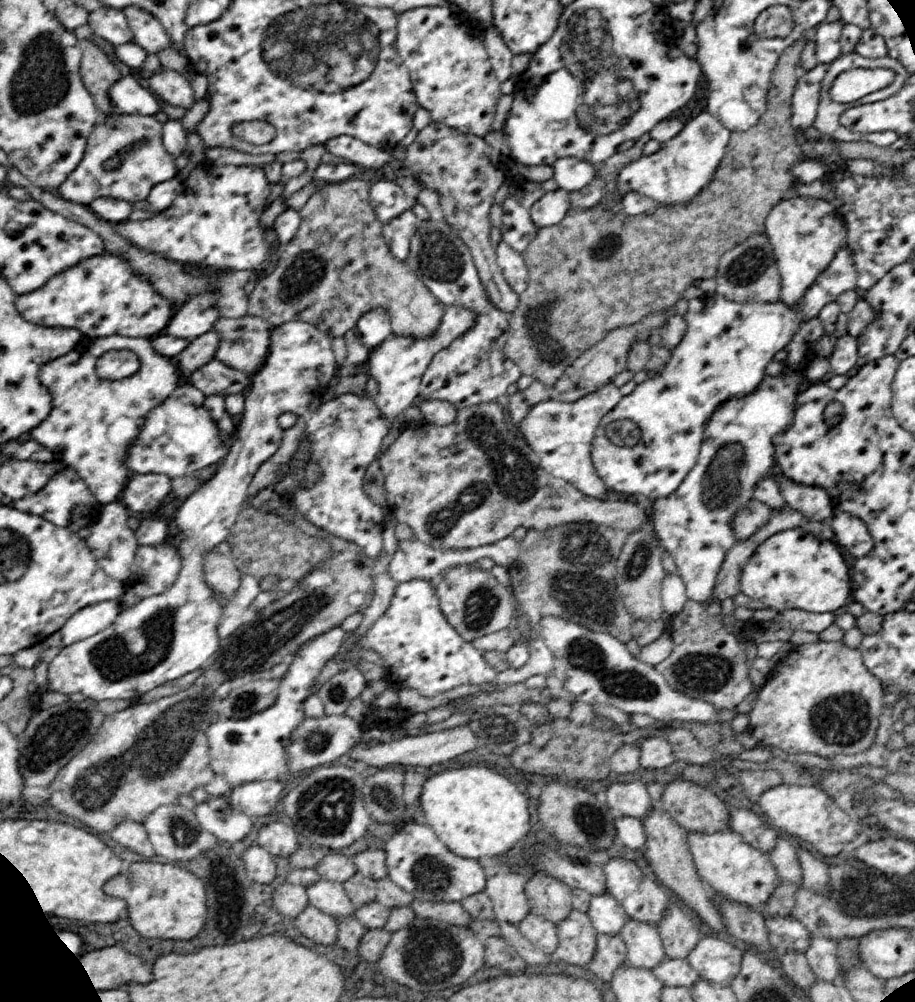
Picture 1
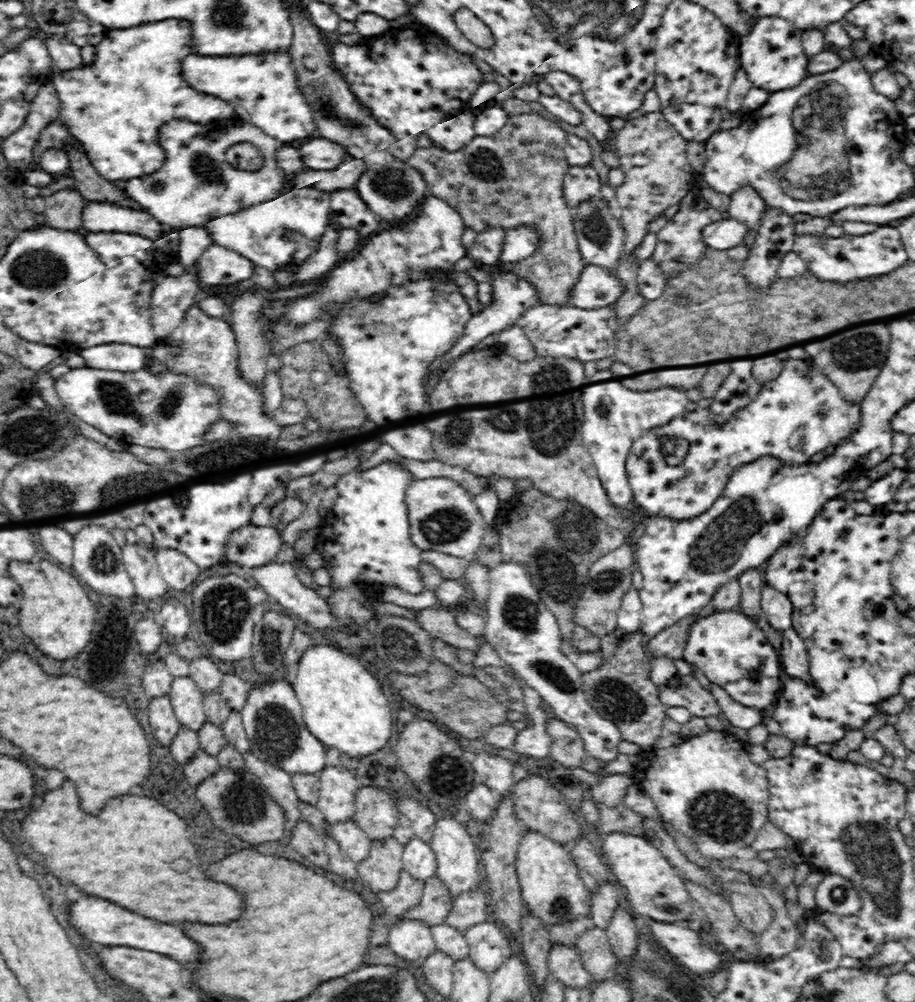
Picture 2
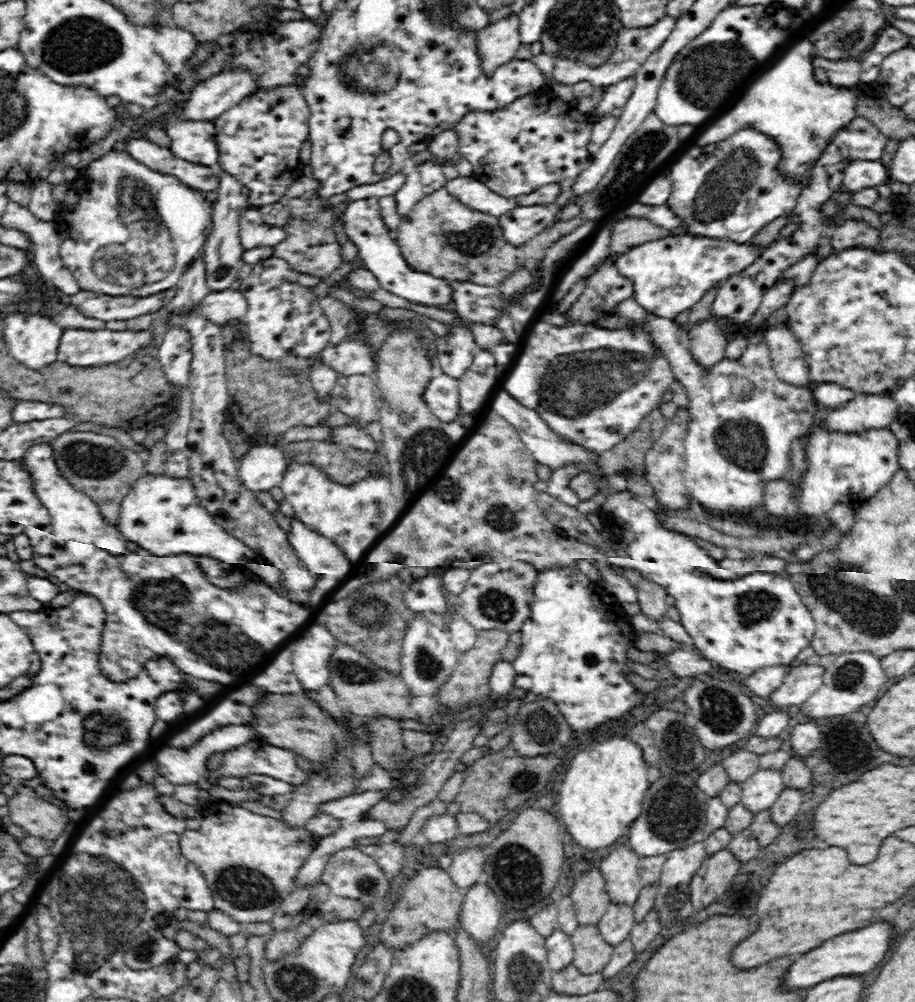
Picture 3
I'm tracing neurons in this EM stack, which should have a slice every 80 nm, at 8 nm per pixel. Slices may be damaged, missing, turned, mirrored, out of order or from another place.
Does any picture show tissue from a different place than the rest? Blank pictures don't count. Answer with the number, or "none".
none

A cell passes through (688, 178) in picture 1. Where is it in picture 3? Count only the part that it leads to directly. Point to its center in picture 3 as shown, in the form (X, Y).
(80, 349)

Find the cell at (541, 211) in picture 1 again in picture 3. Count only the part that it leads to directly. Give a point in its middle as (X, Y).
(223, 307)

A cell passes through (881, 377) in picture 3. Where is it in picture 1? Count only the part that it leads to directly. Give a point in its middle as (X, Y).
(20, 580)

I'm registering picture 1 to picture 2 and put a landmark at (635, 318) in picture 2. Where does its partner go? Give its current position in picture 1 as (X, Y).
(519, 324)

